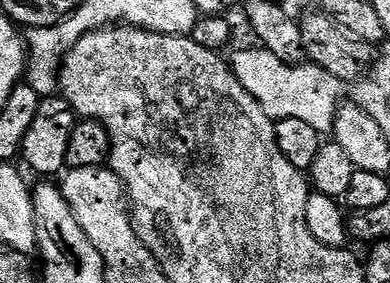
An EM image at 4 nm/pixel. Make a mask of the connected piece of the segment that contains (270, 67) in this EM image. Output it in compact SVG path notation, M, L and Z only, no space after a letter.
M264 47L257 49L241 49L231 57L233 74L239 83L257 102L267 111L267 115L282 121L283 119L300 119L306 121L315 131L322 135L332 134L333 121L337 118L337 111L342 104L341 89L343 83L335 79L327 71L323 71L312 63L288 65L280 61L276 55Z

